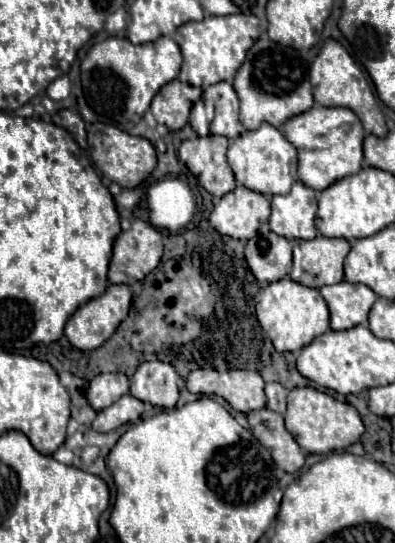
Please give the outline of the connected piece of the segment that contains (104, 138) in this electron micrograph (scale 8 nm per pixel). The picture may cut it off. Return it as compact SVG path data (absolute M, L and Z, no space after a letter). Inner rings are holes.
M103 122L91 124L87 128L87 142L89 142L89 154L95 166L101 170L101 174L123 188L137 188L157 166L157 152L147 138L131 136L113 124Z

